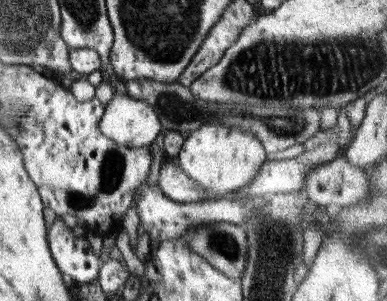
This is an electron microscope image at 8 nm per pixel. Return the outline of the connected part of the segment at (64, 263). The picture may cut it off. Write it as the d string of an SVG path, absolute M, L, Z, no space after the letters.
M57 216L55 222L49 227L47 239L50 252L62 275L70 276L75 282L79 282L81 285L98 279L98 272L100 271L99 257L91 248L91 244L89 244L87 238L85 236L77 238L73 234L73 230L63 222L61 216Z

